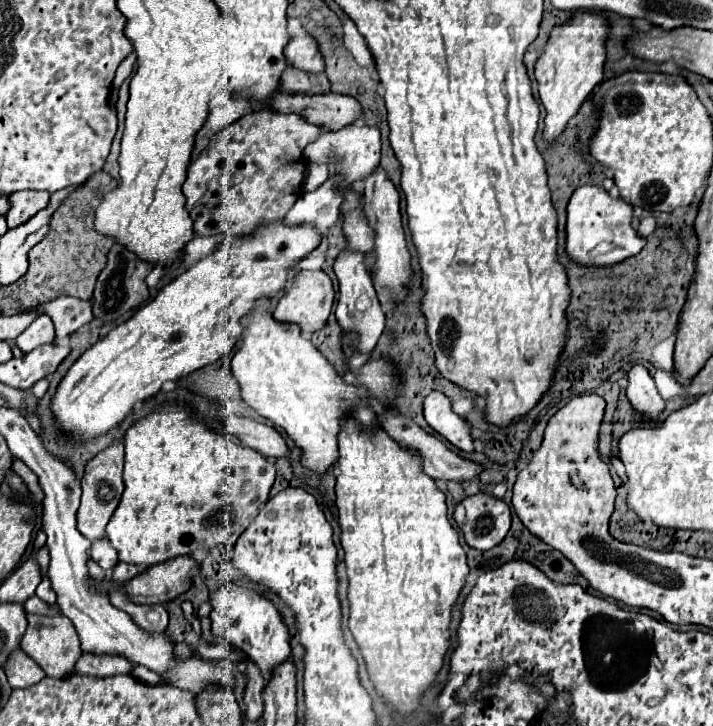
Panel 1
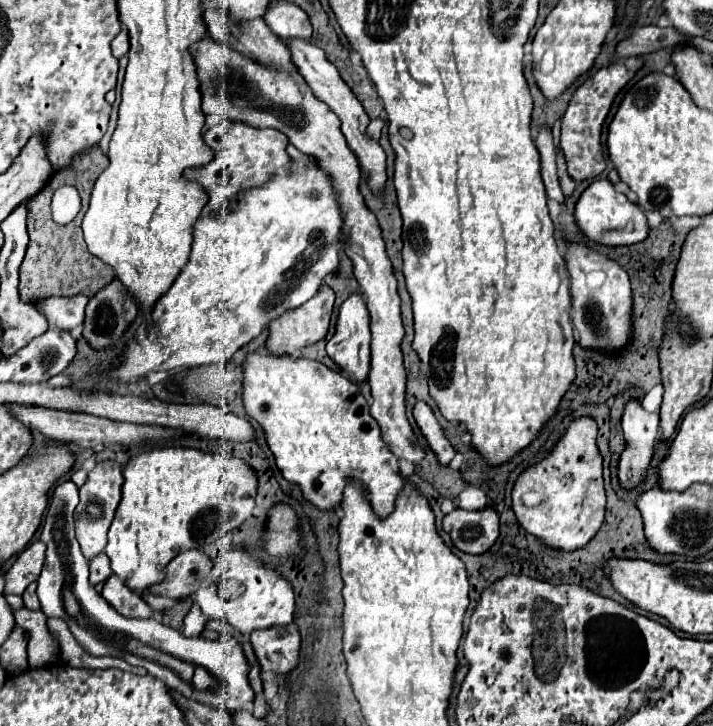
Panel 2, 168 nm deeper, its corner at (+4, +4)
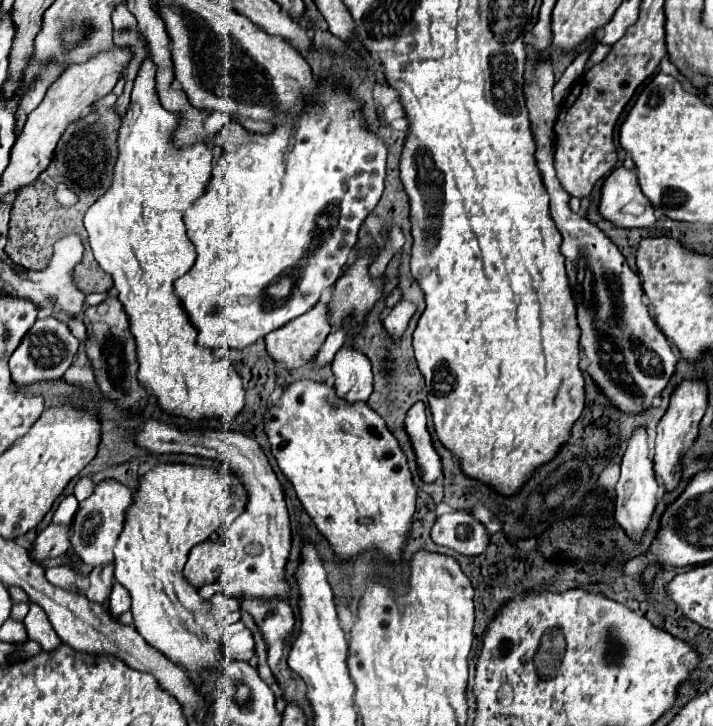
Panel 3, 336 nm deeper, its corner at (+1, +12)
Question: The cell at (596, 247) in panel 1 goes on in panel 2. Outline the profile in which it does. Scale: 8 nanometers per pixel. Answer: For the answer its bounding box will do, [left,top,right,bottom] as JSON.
[573,180,649,246]

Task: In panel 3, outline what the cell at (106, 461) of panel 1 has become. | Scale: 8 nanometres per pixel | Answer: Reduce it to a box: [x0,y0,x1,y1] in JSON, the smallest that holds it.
[70,480,132,566]

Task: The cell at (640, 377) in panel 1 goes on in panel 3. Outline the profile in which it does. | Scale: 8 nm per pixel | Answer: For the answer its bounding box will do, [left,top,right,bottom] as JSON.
[616,428,664,544]

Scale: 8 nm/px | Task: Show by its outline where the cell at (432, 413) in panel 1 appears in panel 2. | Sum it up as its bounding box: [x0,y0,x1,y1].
[413,400,457,464]

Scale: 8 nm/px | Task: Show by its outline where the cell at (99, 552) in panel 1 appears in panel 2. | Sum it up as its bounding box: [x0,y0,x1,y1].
[89,554,111,584]

